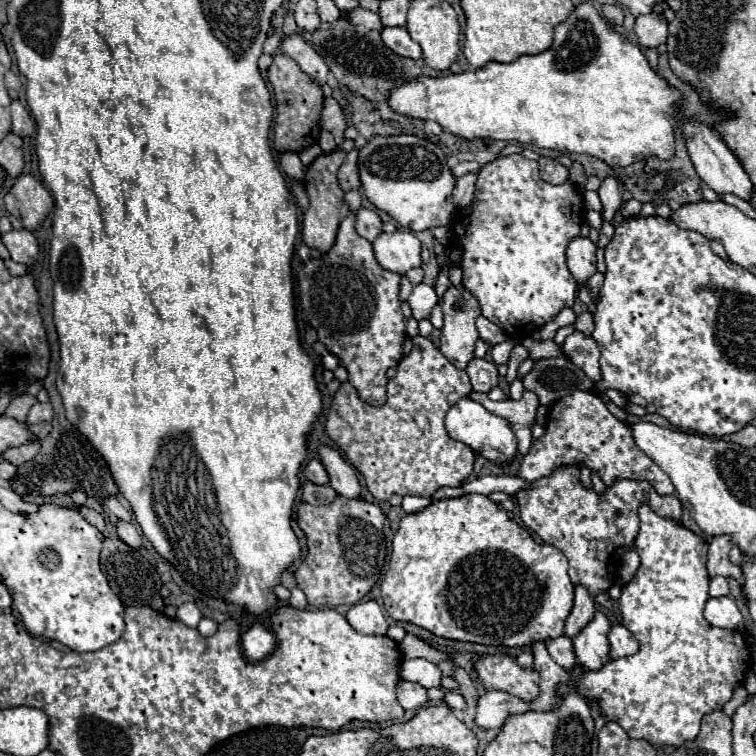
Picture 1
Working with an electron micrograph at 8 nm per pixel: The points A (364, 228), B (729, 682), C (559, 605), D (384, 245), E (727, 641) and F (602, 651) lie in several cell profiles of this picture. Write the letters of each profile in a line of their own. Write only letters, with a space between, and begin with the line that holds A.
A
B E
C
D
F

